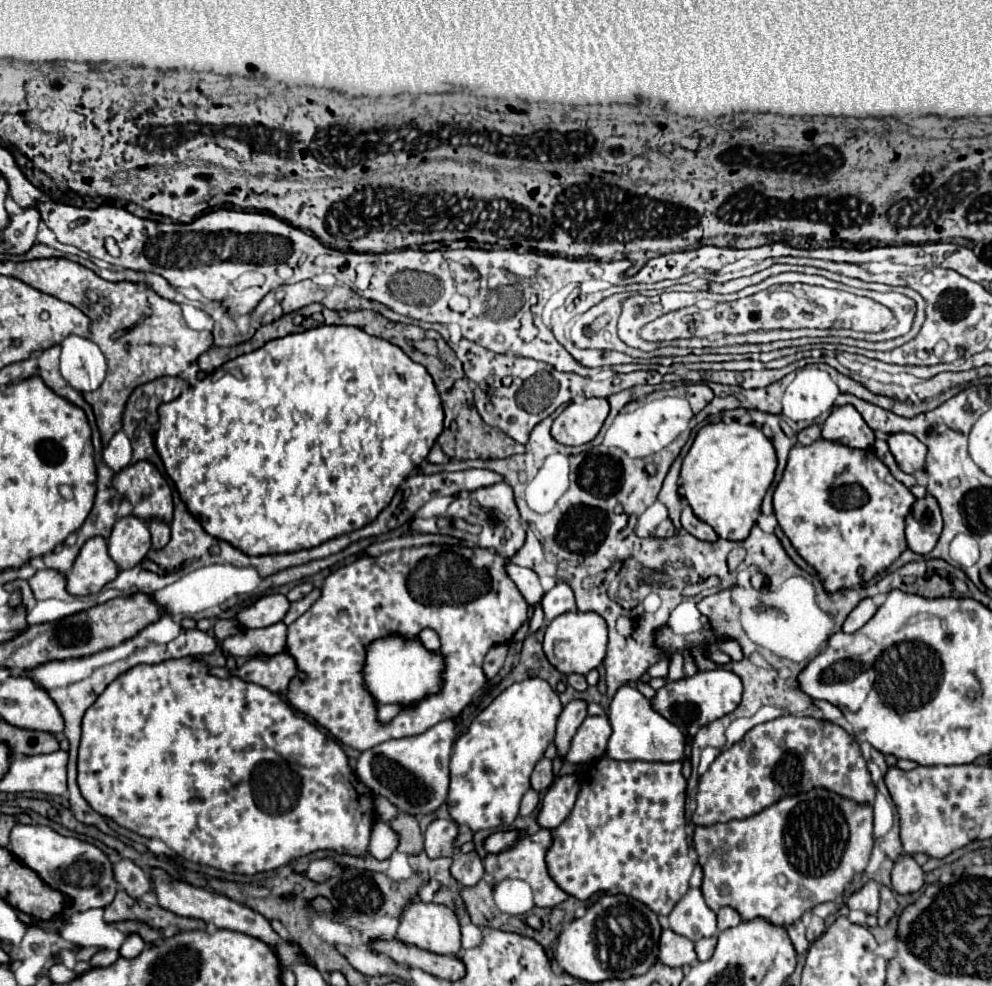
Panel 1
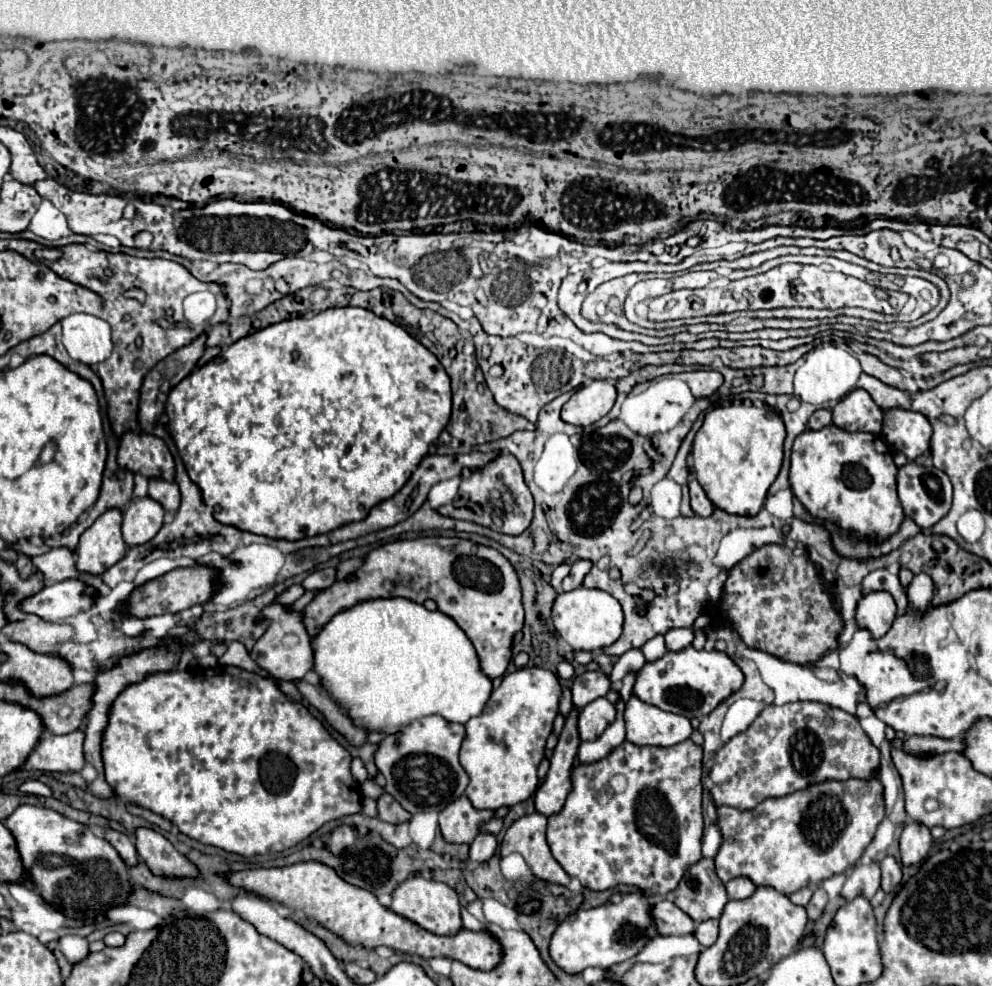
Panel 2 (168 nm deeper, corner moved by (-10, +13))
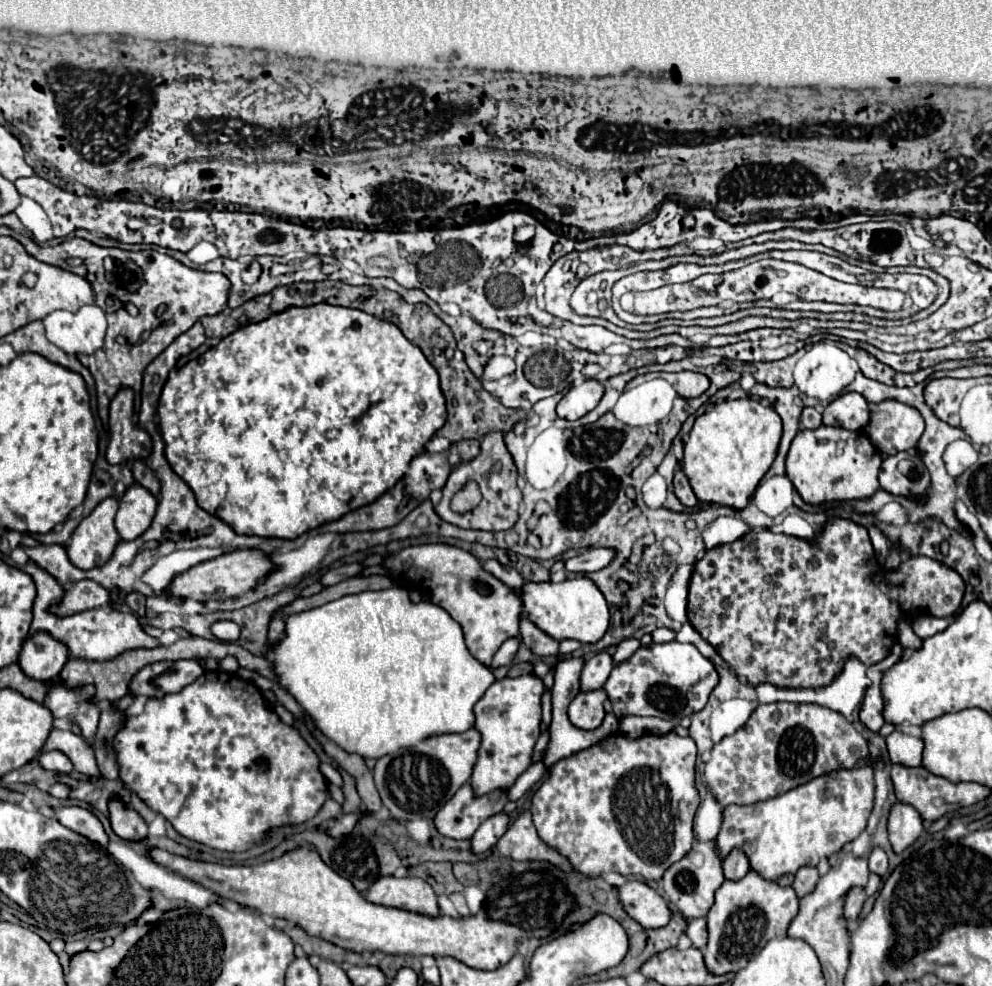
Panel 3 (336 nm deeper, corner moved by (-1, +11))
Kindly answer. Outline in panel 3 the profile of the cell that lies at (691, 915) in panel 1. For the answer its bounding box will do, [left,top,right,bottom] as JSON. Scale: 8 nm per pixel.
[663,841,725,921]

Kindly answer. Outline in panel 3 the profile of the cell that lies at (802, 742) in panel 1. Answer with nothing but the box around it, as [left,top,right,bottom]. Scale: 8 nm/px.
[705,703,869,805]

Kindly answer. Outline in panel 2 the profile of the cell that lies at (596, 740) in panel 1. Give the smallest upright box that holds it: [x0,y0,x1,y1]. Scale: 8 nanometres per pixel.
[578,697,616,741]

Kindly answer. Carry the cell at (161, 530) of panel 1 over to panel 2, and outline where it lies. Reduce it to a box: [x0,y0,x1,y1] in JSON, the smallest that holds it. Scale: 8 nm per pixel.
[148,479,180,511]

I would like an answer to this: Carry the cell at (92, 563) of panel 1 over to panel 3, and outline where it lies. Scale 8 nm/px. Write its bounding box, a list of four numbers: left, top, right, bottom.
[67,499,121,569]

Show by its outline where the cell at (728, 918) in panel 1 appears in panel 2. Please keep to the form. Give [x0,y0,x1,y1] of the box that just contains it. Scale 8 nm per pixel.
[726,877,756,899]

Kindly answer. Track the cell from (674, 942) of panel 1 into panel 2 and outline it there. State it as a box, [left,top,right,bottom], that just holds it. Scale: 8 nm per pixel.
[652,899,694,935]

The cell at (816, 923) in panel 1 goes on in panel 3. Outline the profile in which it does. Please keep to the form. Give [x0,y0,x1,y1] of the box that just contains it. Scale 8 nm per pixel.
[793,867,819,899]

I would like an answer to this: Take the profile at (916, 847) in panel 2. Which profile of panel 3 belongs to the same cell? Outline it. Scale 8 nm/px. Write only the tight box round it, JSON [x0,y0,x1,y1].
[889,803,923,853]

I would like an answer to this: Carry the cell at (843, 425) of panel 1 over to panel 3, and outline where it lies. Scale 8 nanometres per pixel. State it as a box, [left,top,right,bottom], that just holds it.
[823,393,869,431]

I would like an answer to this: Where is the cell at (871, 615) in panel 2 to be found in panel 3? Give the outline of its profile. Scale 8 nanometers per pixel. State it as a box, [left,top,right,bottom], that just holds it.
[687,519,963,687]

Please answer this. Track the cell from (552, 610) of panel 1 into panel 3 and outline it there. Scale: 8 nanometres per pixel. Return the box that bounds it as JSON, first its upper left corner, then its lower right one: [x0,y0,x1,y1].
[565,549,615,573]

